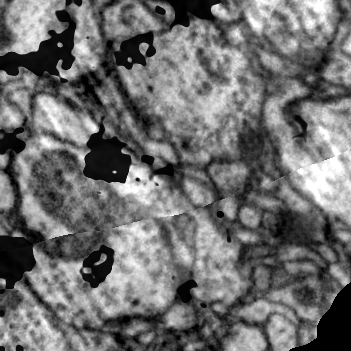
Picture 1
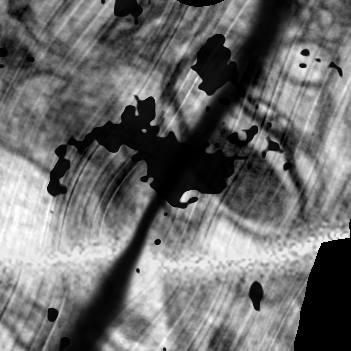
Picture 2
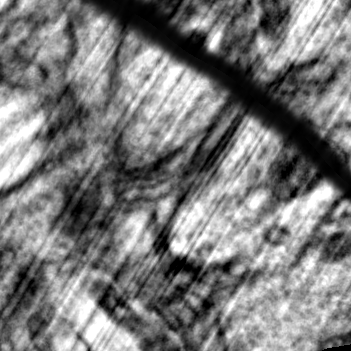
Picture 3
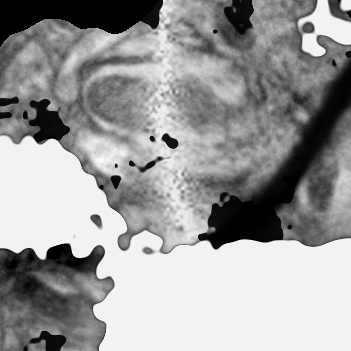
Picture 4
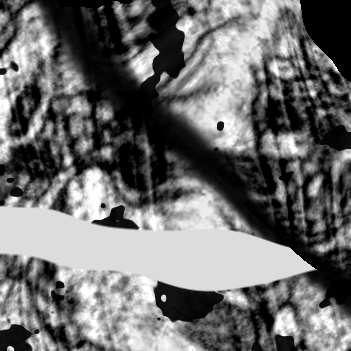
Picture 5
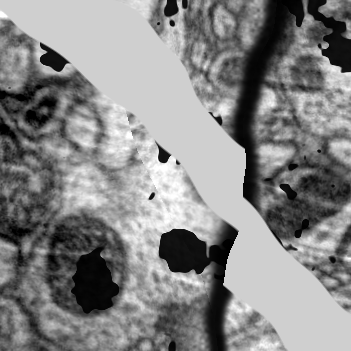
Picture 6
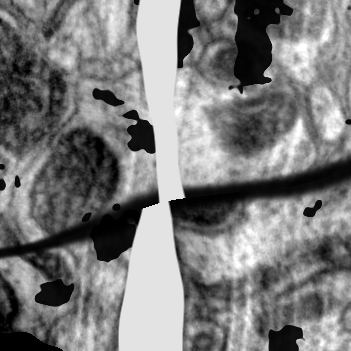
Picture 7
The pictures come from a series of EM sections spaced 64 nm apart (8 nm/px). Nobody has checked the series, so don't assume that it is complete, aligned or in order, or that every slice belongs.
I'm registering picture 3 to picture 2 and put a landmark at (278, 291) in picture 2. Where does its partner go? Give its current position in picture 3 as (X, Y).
(335, 66)

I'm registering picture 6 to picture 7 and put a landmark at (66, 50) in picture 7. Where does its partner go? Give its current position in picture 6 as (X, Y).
(64, 137)

